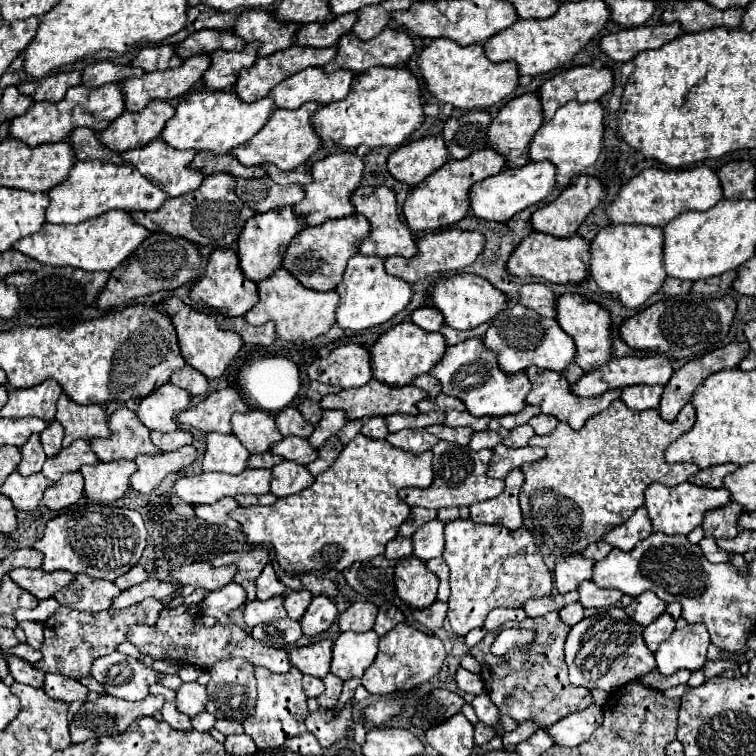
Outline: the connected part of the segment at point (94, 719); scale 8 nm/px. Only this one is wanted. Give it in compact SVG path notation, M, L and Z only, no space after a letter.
M110 695L98 697L96 701L86 701L80 711L76 713L74 721L70 723L70 735L72 735L72 743L84 743L90 737L104 737L104 735L122 735L132 721L140 719L140 717L152 717L156 711L160 711L164 705L164 697L162 695L148 695L142 701L124 701L124 699L116 699Z

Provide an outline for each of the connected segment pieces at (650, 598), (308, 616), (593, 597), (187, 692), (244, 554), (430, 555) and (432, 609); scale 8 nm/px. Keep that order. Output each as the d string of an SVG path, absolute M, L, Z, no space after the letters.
M646 591L644 595L638 595L628 607L626 613L630 619L634 619L640 625L650 625L656 617L660 617L666 611L666 603L652 591Z
M324 595L320 597L314 597L310 607L306 609L304 617L300 619L300 625L302 625L302 631L306 637L316 637L324 631L330 629L330 625L336 621L336 603Z
M584 581L578 587L578 593L580 593L580 603L584 607L612 607L612 605L620 605L620 599L624 595L622 591L596 587L594 581Z
M182 683L176 691L176 707L186 713L188 717L194 717L206 709L208 703L208 691L200 683Z
M264 547L252 549L252 551L234 551L234 553L222 553L218 555L212 565L214 567L222 567L222 565L230 565L236 563L238 565L238 573L234 577L236 583L242 583L246 579L254 581L256 577L260 577L260 571L266 567L266 563L270 561L270 553Z
M438 519L426 523L412 535L414 543L414 555L422 561L442 557L444 553L444 523Z
M434 601L428 609L422 609L422 611L414 611L414 619L420 621L424 627L428 629L440 629L446 621L446 603L442 601Z

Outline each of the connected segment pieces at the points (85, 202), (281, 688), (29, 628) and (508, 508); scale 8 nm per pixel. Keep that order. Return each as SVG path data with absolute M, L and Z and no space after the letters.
M100 159L92 161L76 161L68 181L48 191L50 207L46 209L48 223L82 223L92 217L104 215L110 209L124 209L124 211L156 211L168 199L160 187L148 181L144 175L136 171L136 167L122 163L104 163Z
M256 667L258 679L258 701L254 713L244 721L244 733L250 735L258 749L280 747L286 739L296 737L306 731L304 719L310 715L306 705L306 695L302 691L302 673L292 667L288 673L272 673L264 667Z
M22 621L22 623L18 623L22 629L24 629L24 633L26 633L26 637L28 637L28 645L30 647L34 647L34 649L40 649L42 647L42 643L44 643L44 633L42 633L42 625L40 623L32 623L32 621Z
M512 469L506 477L506 489L498 497L470 505L470 519L476 523L520 529L522 513L518 505L518 493L520 493L522 483L524 483L522 469Z

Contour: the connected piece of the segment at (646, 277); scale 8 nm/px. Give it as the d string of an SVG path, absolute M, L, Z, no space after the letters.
M608 225L598 231L590 251L590 275L602 291L614 293L624 307L642 307L668 277L664 271L664 231L652 225Z

